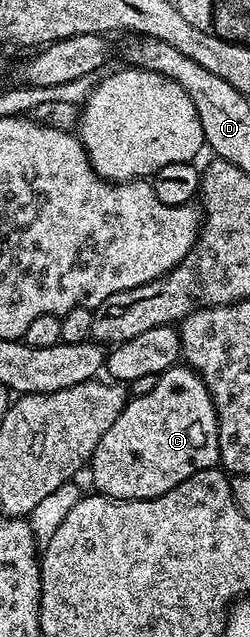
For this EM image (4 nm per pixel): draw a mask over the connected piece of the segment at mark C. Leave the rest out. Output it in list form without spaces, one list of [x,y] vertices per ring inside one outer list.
[[[177,364],[157,377],[154,388],[146,396],[138,396],[125,401],[122,412],[106,436],[98,440],[90,459],[92,482],[99,493],[107,498],[122,500],[146,500],[157,498],[170,488],[182,484],[194,472],[211,470],[220,460],[220,441],[218,440],[218,420],[210,392],[200,375],[187,364]]]

